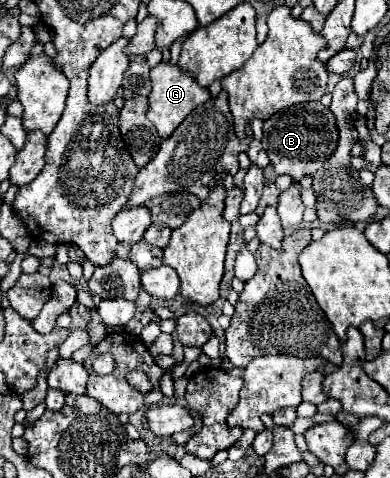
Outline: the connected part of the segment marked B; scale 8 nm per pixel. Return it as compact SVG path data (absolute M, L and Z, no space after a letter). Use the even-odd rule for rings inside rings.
M306 102L300 106L290 106L288 110L276 112L272 118L264 120L264 138L262 146L274 166L276 174L288 174L294 182L304 176L312 176L314 170L320 170L324 162L336 150L336 122L332 112L322 102Z

